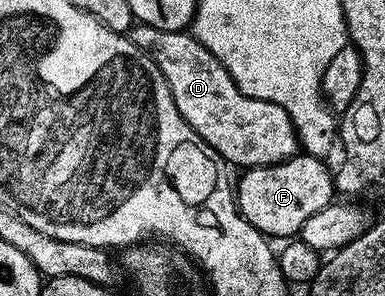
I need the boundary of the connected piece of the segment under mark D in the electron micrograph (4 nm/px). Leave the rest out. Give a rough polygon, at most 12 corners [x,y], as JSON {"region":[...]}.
{"region":[[139,23],[183,120],[239,169],[300,154],[285,109],[241,93],[186,30]]}

